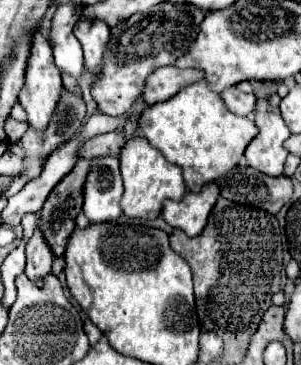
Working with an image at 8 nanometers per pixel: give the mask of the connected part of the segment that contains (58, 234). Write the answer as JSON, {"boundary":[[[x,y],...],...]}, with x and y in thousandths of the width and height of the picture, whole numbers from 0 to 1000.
{"boundary":[[[262,438],[249,460],[169,521],[143,570],[130,575],[136,592],[136,636],[150,663],[163,668],[176,701],[203,707],[223,674],[236,636],[249,630],[249,592],[276,564],[269,510],[282,504],[282,482],[296,471],[296,438]]]}

